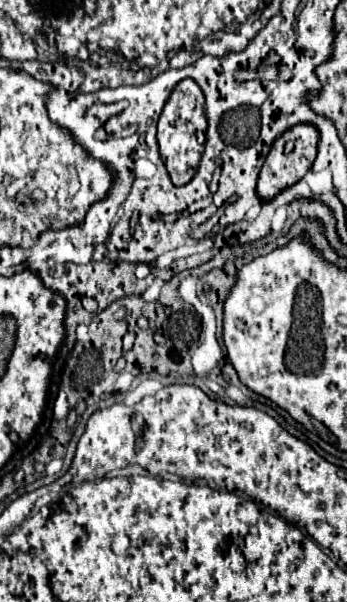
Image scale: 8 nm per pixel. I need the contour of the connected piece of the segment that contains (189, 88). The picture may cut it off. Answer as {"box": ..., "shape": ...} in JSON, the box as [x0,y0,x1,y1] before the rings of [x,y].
{"box":[158,80,206,186],"shape":[[[182,80],[172,90],[162,116],[158,120],[158,144],[160,156],[168,168],[168,174],[174,186],[188,184],[200,164],[200,156],[204,152],[204,134],[206,134],[206,116],[204,116],[204,94],[194,80]]]}

